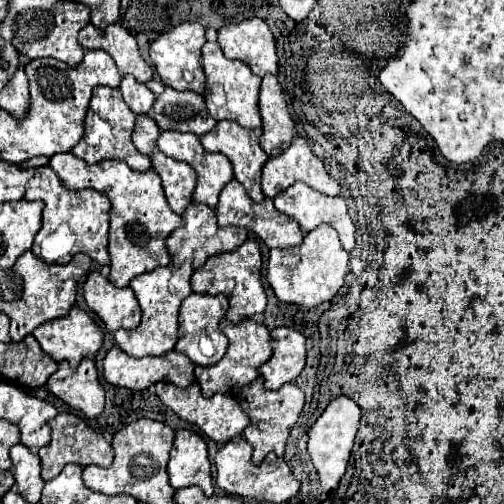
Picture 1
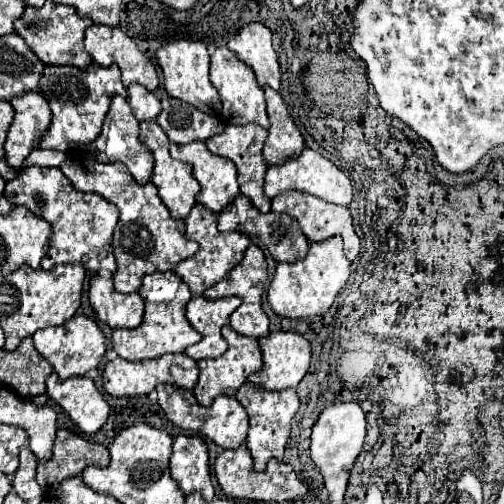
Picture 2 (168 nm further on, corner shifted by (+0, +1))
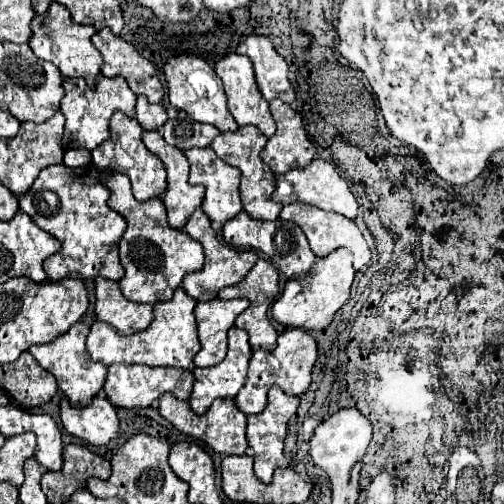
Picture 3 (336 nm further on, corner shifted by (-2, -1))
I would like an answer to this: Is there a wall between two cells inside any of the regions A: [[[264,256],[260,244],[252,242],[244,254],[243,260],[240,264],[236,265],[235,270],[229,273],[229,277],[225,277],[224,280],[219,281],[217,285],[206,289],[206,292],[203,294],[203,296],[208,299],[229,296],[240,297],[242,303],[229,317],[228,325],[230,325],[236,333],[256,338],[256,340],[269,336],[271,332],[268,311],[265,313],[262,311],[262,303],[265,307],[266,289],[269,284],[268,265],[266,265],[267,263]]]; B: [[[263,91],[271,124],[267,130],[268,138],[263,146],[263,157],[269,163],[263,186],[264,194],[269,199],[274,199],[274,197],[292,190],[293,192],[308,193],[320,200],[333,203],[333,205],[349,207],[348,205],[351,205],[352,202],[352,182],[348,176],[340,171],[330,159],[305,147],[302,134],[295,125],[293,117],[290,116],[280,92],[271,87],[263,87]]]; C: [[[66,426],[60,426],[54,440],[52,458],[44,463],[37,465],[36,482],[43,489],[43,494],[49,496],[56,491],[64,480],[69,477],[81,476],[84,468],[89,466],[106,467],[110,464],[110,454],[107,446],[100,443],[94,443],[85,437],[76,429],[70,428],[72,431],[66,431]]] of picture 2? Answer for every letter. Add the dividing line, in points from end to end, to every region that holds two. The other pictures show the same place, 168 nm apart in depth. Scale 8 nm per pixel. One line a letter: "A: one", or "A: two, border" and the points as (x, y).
A: one
B: two, border (305, 147), (298, 156), (288, 159), (281, 164), (269, 165)
C: one

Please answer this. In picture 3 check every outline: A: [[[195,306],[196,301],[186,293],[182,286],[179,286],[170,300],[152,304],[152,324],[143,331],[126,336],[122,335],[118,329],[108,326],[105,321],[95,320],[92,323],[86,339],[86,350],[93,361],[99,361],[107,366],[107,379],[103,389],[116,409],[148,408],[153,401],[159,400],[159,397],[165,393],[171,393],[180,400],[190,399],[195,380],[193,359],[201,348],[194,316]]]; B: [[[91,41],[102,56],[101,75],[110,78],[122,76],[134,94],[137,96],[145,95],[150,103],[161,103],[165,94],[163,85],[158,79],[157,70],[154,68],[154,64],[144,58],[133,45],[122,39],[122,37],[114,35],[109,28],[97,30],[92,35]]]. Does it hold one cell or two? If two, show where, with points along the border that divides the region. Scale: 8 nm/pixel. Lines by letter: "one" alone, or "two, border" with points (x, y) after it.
A: two, border (107, 366), (112, 363), (140, 363), (150, 366), (167, 365), (183, 367), (192, 370)
B: one

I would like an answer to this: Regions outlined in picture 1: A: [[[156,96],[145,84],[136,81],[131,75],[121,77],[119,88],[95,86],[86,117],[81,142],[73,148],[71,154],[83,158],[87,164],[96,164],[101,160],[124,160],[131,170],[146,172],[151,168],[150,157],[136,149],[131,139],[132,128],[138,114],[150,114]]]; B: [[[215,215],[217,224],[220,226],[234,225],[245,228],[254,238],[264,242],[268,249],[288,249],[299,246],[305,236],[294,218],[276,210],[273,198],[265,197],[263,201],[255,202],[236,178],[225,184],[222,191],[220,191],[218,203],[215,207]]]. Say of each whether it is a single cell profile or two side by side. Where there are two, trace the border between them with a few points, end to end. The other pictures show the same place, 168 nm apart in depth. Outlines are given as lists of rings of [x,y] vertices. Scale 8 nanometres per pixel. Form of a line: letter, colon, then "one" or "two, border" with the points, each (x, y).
A: two, border (119, 88), (123, 101), (137, 114)
B: one

